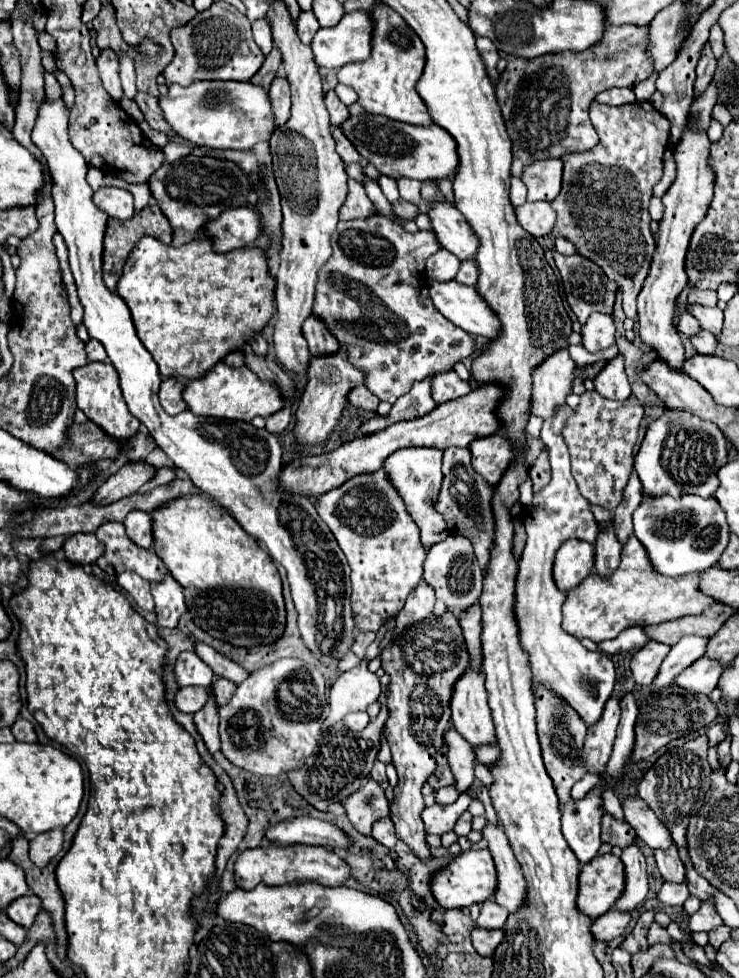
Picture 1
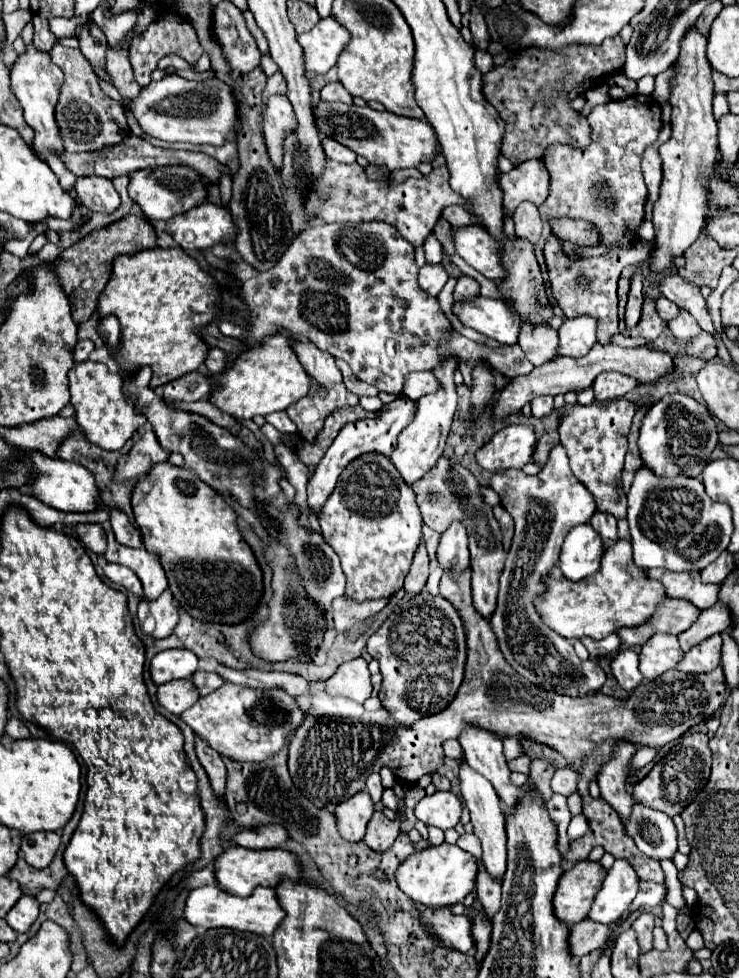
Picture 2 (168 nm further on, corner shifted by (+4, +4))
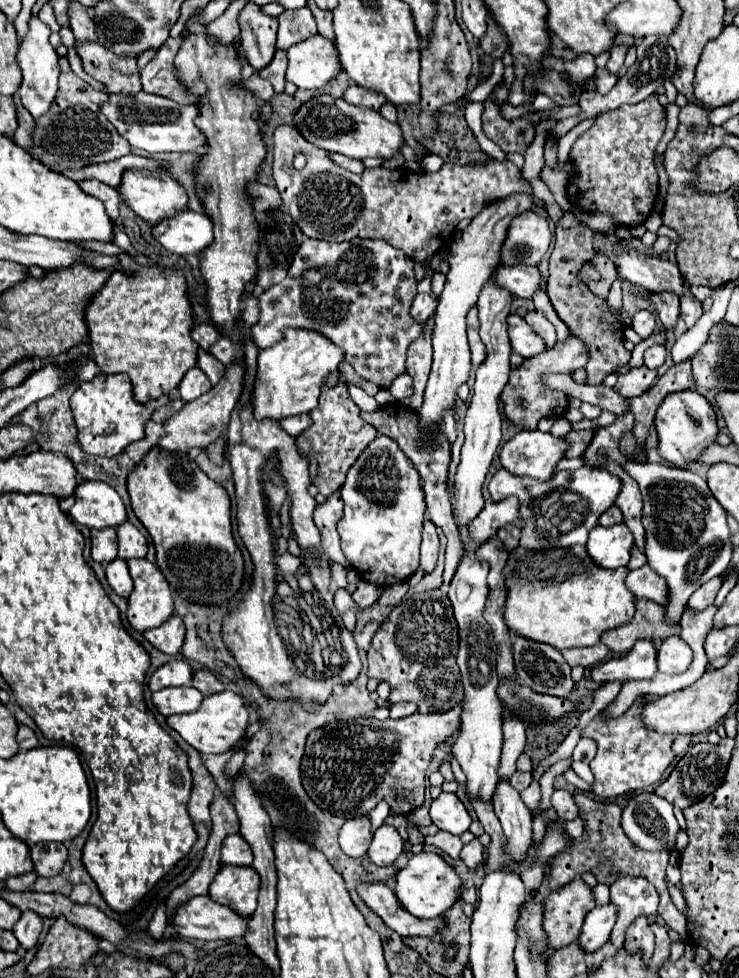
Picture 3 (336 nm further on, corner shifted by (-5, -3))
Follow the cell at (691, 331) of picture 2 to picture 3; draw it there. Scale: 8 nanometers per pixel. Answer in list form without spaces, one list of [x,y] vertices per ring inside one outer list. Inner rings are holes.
[[[682,275],[684,280],[684,298],[680,300],[680,308],[682,308],[682,320],[686,322],[686,326],[688,328],[692,328],[696,322],[698,322],[698,318],[702,316],[702,304],[700,304],[700,300],[696,300],[692,294],[690,294],[690,285],[688,284],[684,275]]]

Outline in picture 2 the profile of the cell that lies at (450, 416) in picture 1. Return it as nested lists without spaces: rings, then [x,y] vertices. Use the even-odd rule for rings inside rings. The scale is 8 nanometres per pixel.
[[[595,343],[591,347],[591,351],[579,359],[573,357],[555,357],[553,361],[535,367],[529,375],[521,375],[511,379],[511,383],[503,389],[497,391],[497,403],[493,407],[493,415],[495,417],[509,417],[513,413],[519,413],[521,407],[525,403],[531,403],[535,397],[539,395],[559,395],[559,393],[569,393],[573,389],[587,389],[593,385],[595,377],[603,371],[619,371],[625,373],[629,377],[635,377],[641,383],[657,383],[661,377],[675,377],[679,379],[675,367],[673,367],[673,359],[667,353],[649,349],[649,347],[635,347],[635,349],[623,349],[617,345],[599,345]]]

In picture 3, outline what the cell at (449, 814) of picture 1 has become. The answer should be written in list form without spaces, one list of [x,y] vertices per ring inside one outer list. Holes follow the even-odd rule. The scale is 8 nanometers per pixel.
[[[442,792],[432,802],[430,818],[440,830],[446,830],[456,836],[466,832],[472,822],[472,818],[470,818],[468,810],[464,808],[464,804],[460,802],[460,798],[456,794],[446,794],[446,792]]]

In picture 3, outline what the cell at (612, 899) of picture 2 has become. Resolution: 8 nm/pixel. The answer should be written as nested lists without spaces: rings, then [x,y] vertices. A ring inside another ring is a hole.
[[[612,902],[606,906],[596,906],[594,910],[588,912],[578,940],[586,952],[596,952],[608,940],[616,924],[616,918],[618,918],[618,908]]]

